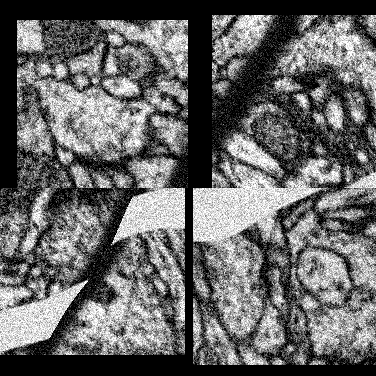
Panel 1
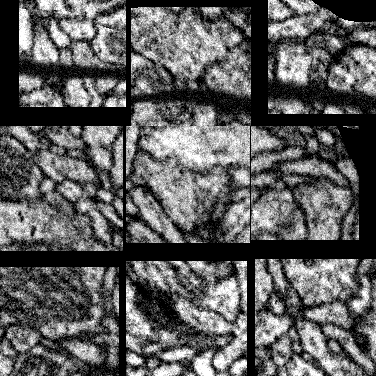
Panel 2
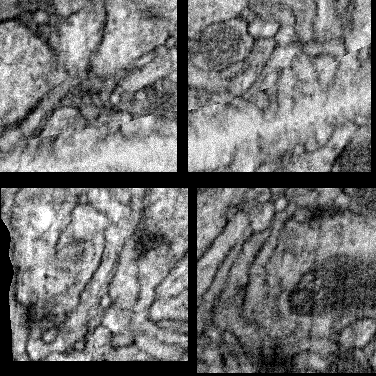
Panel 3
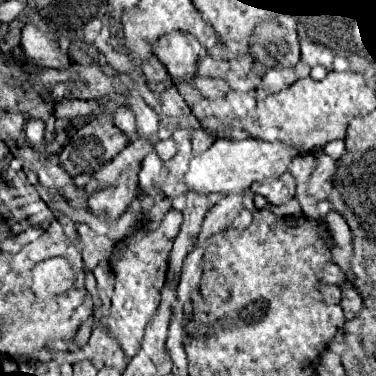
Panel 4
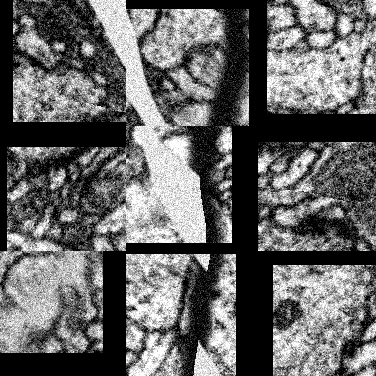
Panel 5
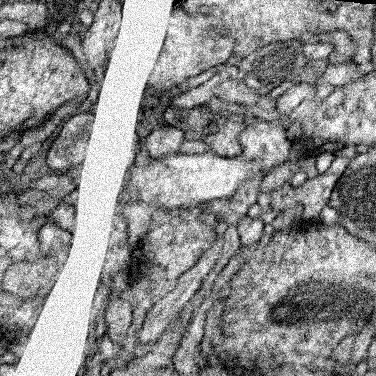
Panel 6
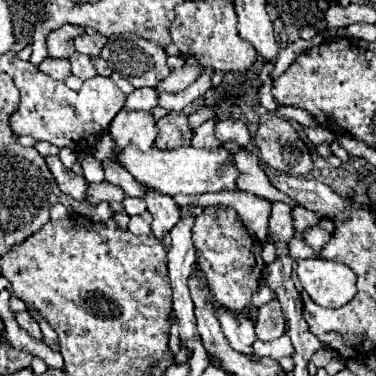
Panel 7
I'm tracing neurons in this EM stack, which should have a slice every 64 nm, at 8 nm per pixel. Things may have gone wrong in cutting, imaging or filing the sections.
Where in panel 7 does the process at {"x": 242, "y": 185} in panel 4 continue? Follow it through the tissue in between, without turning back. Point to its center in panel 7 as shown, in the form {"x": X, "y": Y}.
{"x": 181, "y": 172}

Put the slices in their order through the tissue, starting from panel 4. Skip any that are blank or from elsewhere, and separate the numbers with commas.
4, 1, 5, 7, 6, 3, 2

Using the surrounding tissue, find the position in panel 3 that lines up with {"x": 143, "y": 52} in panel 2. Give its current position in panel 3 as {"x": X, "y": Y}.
{"x": 229, "y": 15}

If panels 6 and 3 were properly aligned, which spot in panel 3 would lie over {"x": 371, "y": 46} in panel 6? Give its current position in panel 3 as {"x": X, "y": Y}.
{"x": 316, "y": 27}

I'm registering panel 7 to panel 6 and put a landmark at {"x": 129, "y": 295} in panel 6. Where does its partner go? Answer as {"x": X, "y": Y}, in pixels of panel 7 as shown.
{"x": 262, "y": 291}

